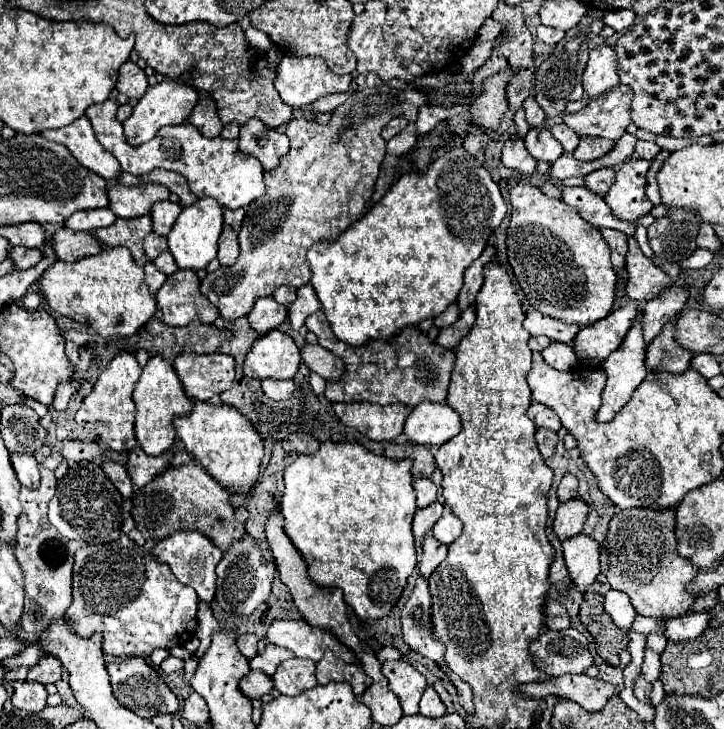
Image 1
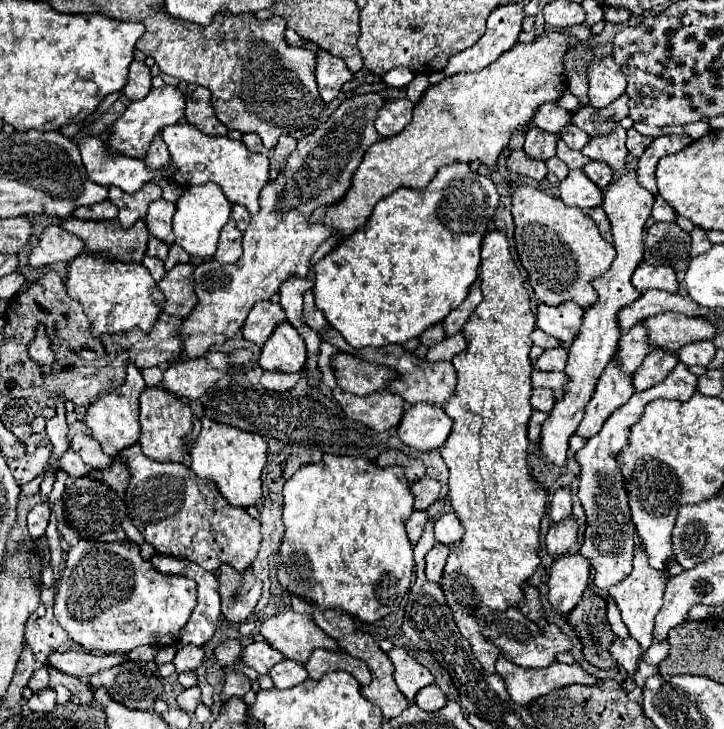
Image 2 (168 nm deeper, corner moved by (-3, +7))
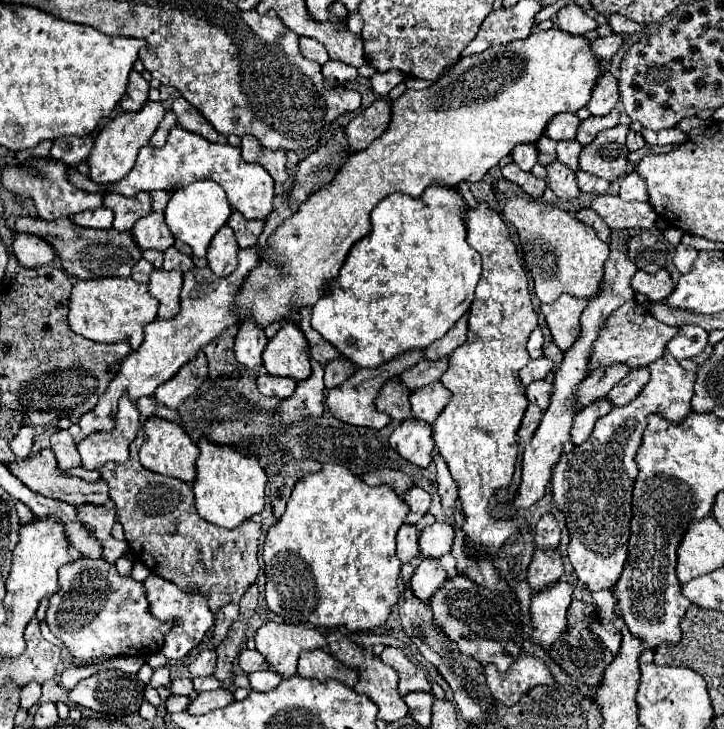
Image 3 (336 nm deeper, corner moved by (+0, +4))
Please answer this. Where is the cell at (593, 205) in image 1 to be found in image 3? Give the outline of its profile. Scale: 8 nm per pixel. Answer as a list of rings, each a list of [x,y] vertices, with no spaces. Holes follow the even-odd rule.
[[[553,163],[547,167],[547,171],[549,171],[547,185],[553,189],[553,193],[559,199],[577,201],[581,197],[581,191],[575,183],[575,173],[569,167],[563,167],[561,163]]]

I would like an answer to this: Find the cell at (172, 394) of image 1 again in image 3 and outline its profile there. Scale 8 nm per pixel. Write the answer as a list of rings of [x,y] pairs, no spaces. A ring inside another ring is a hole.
[[[149,417],[143,423],[143,433],[145,433],[145,441],[139,449],[139,459],[143,467],[155,473],[179,477],[187,483],[195,479],[195,461],[199,457],[199,447],[191,441],[191,437],[185,433],[185,429],[179,423],[159,419],[159,417]]]

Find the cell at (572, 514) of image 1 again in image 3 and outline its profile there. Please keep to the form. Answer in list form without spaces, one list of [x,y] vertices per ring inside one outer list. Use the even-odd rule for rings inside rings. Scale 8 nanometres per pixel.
[[[535,549],[533,561],[527,571],[527,581],[533,591],[539,591],[563,575],[563,559],[559,551]]]

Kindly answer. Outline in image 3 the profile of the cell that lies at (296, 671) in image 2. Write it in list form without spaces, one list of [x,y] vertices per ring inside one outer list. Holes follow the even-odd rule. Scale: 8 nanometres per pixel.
[[[269,669],[269,671],[251,673],[249,681],[251,681],[251,689],[253,691],[271,691],[271,689],[275,689],[283,681],[283,677],[275,675],[275,671]]]

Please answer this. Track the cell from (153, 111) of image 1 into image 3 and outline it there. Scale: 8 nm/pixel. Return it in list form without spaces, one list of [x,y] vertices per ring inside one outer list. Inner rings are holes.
[[[147,101],[143,105],[143,109],[137,113],[119,113],[115,117],[111,117],[111,121],[101,129],[101,133],[95,139],[95,147],[87,159],[89,163],[89,177],[95,183],[113,183],[123,179],[135,165],[135,159],[141,151],[141,147],[145,147],[153,135],[153,131],[157,129],[157,125],[161,123],[161,119],[165,117],[167,109],[161,105],[161,101]]]

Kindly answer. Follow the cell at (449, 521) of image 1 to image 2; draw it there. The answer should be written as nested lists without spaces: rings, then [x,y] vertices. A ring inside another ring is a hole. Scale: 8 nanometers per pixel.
[[[454,512],[440,516],[434,524],[434,536],[436,536],[436,542],[440,542],[444,546],[456,544],[462,538],[462,526],[460,526],[458,516]]]

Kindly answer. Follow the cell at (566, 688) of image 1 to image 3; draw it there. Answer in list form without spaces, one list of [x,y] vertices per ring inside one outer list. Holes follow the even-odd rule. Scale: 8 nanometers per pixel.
[[[533,655],[519,657],[505,673],[495,671],[495,665],[489,663],[485,665],[485,675],[493,697],[507,707],[519,703],[523,693],[527,693],[531,687],[555,683],[549,665]]]

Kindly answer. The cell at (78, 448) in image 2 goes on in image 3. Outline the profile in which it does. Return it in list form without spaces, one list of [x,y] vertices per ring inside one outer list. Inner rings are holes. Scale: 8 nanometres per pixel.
[[[57,431],[51,435],[51,449],[55,451],[57,463],[61,469],[71,469],[71,467],[81,467],[79,463],[79,451],[77,443],[73,441],[69,431]]]

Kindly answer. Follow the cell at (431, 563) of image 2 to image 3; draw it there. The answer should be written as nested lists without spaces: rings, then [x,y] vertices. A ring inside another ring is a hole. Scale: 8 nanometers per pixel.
[[[423,559],[411,577],[411,589],[413,589],[415,597],[427,601],[435,591],[439,591],[443,581],[447,581],[447,573],[441,567],[441,561],[439,559]]]

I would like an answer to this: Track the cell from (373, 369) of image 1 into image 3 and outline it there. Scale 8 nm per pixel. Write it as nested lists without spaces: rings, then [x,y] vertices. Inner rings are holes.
[[[441,381],[429,385],[429,387],[421,387],[411,391],[409,401],[411,401],[411,411],[417,419],[423,419],[427,423],[433,423],[437,419],[437,415],[441,413],[441,409],[449,403],[451,399],[451,391],[443,387]]]

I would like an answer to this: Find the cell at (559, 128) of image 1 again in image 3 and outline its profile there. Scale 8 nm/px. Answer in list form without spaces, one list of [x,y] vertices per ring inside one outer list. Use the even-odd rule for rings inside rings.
[[[573,139],[573,141],[559,141],[557,143],[557,157],[559,157],[559,161],[563,165],[567,165],[573,171],[577,171],[579,169],[577,165],[579,165],[581,149],[583,149],[583,145],[577,139]]]

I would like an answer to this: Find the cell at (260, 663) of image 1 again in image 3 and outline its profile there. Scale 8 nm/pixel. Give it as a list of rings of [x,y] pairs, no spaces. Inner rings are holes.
[[[243,649],[241,655],[239,655],[239,667],[243,669],[243,673],[251,675],[255,671],[267,671],[267,659],[263,659],[263,655],[259,655],[257,649],[249,651],[249,649]]]

